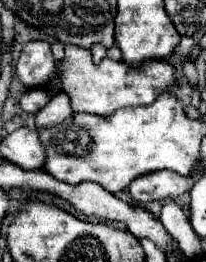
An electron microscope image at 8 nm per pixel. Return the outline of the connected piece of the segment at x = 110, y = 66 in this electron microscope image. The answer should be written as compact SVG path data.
M65 47L65 59L61 61L61 83L63 91L71 97L73 111L77 113L93 113L93 115L111 115L121 107L131 105L151 105L161 93L171 91L177 81L177 71L171 63L149 63L143 71L131 71L123 61L103 59L97 65L85 55L89 51L79 51L79 47Z

